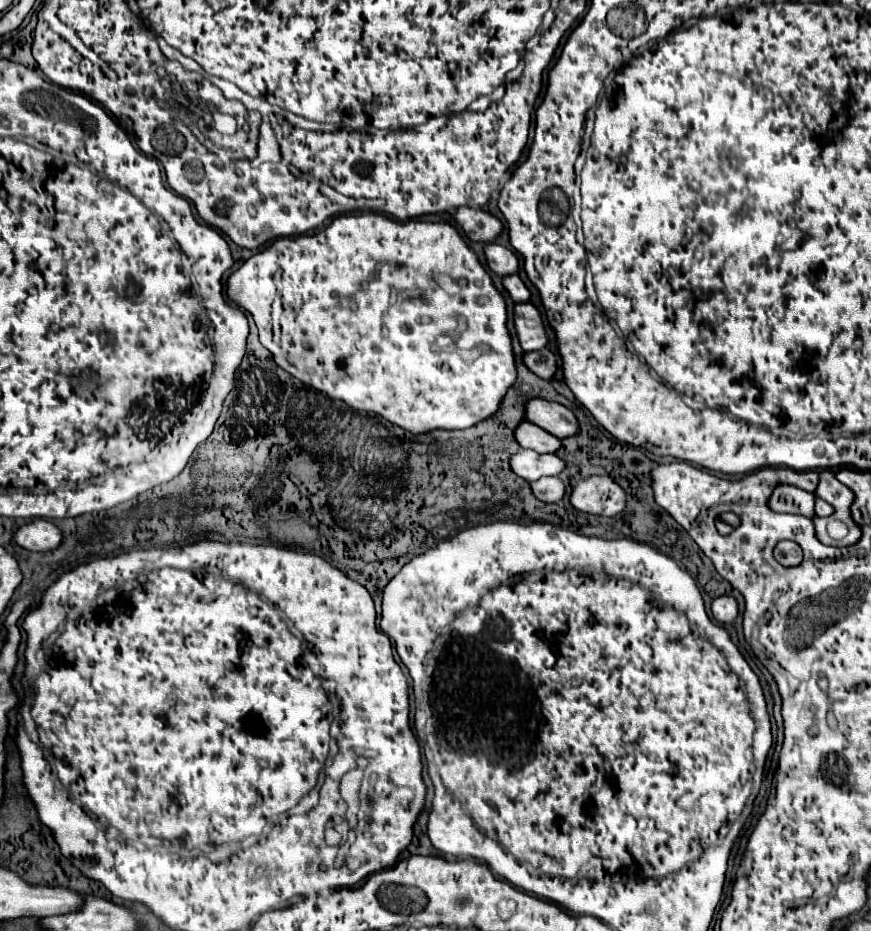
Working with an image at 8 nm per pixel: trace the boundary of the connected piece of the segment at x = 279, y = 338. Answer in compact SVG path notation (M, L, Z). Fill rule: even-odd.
M378 212L338 215L332 219L332 223L324 231L313 235L276 239L268 249L250 257L238 271L234 271L228 277L226 291L228 291L228 297L236 305L240 305L242 309L248 309L252 313L252 317L258 325L258 331L260 331L260 343L274 355L274 361L284 371L288 371L292 377L300 379L302 383L306 383L334 399L348 403L352 409L374 411L374 413L382 415L384 419L388 419L390 423L394 423L410 433L424 433L424 431L432 431L432 429L468 429L498 411L504 391L496 391L496 387L502 387L496 383L502 383L504 371L508 373L508 387L512 387L516 381L512 339L506 329L506 303L504 303L502 295L496 291L496 287L492 285L492 279L486 273L486 269L480 265L478 257L468 249L468 245L460 237L460 233L452 225L448 225L448 222L406 221L402 223ZM442 273L450 275L454 281L466 279L466 285L460 289L460 293L448 295L436 283L436 275L442 275Z

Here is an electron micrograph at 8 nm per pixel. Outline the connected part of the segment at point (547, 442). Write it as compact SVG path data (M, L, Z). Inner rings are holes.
M522 421L514 429L514 439L522 449L532 449L538 453L556 453L560 449L560 441L552 435L548 435L544 429Z

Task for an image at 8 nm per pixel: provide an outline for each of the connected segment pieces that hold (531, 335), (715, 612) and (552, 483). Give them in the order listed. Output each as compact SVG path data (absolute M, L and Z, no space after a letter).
M532 303L514 305L514 329L516 329L522 351L536 351L546 347L548 343L542 315Z
M718 597L712 601L712 617L720 623L720 625L726 625L726 623L732 623L738 615L738 603L734 597Z
M558 477L538 479L538 481L530 483L530 489L544 503L556 503L556 501L560 501L564 497L564 485L560 483Z

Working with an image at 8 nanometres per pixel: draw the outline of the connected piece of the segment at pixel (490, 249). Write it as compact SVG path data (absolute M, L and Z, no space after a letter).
M488 243L484 247L484 255L486 255L488 267L496 275L504 277L504 275L518 273L518 259L516 259L516 255L510 249L506 249L506 247L498 245L498 243Z

